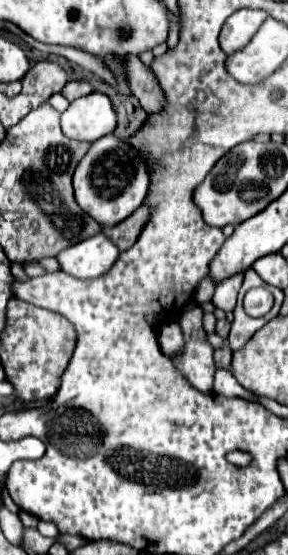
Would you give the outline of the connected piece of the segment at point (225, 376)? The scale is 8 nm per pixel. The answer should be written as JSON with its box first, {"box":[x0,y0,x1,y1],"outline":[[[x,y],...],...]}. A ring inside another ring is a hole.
{"box":[214,369,260,401],"outline":[[[218,369],[216,375],[214,375],[214,393],[218,395],[224,395],[224,397],[242,397],[242,399],[248,399],[248,401],[258,401],[260,395],[252,393],[252,391],[246,391],[230,371],[226,369]]]}

